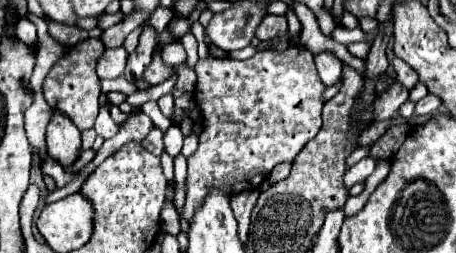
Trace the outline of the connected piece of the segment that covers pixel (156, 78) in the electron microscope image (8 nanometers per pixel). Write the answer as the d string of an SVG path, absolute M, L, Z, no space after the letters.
M154 54L152 64L150 64L150 66L146 68L146 72L144 72L144 80L154 86L154 84L160 84L160 82L164 82L166 78L170 78L170 74L172 74L172 68L168 68L168 66L162 64L160 54Z

